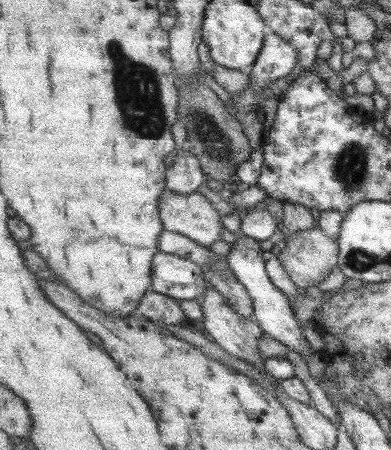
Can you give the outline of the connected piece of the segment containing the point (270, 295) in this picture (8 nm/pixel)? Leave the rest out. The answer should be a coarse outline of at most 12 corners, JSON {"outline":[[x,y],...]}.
{"outline":[[239,231],[226,256],[265,333],[309,355],[289,297],[265,270],[258,240]]}

